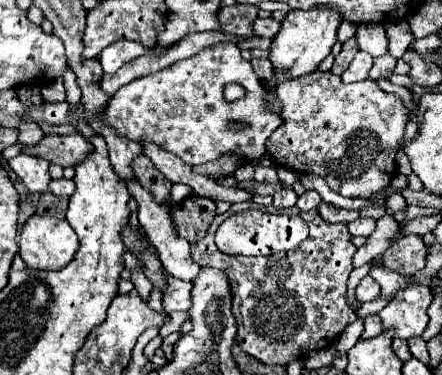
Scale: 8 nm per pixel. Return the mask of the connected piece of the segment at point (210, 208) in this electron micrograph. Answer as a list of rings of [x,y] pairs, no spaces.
[[[185,197],[179,205],[173,207],[173,221],[177,235],[185,237],[189,243],[195,243],[205,237],[211,221],[215,219],[215,203],[207,197]]]

